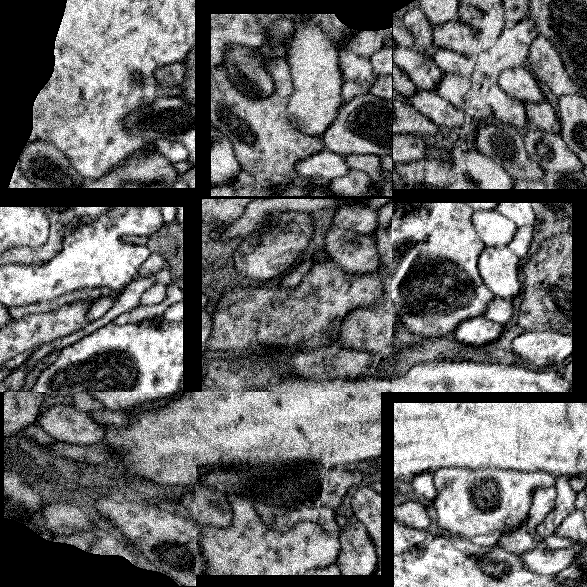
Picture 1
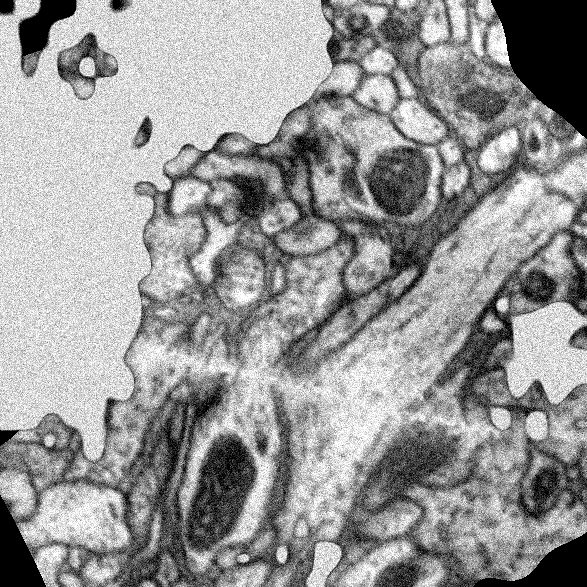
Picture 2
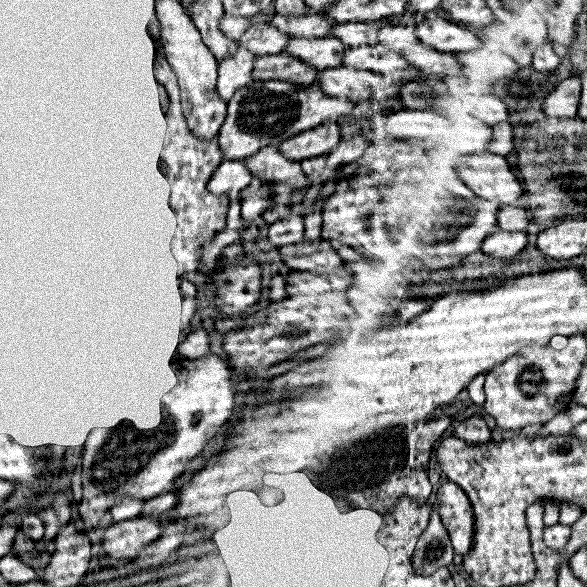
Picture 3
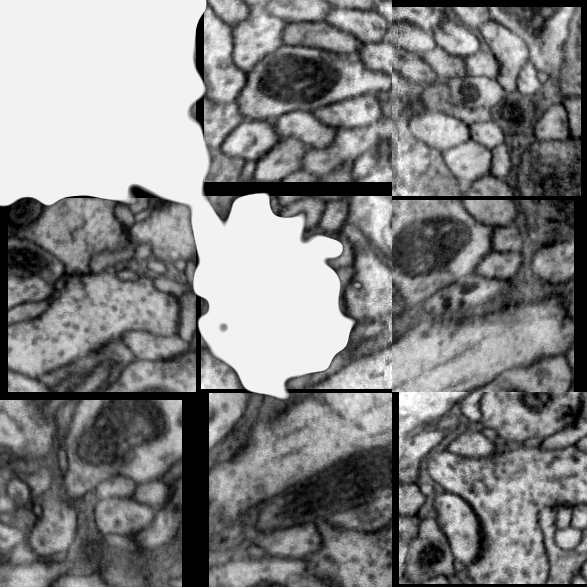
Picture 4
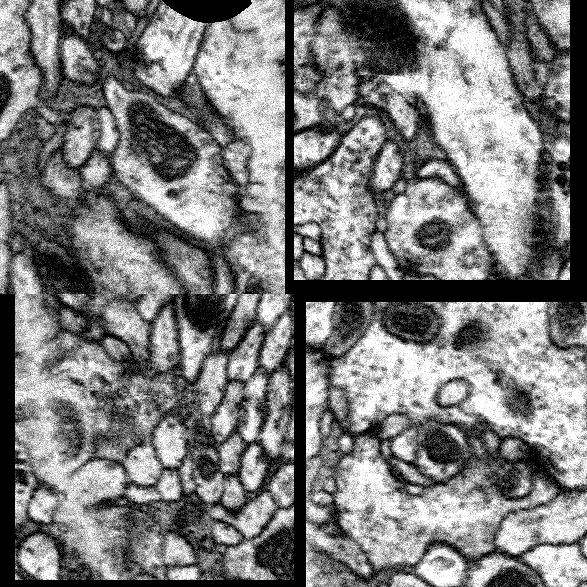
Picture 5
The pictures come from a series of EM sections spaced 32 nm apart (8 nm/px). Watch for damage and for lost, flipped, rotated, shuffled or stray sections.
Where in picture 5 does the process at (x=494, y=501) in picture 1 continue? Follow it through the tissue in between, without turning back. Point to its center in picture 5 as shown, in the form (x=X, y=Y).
(x=430, y=237)

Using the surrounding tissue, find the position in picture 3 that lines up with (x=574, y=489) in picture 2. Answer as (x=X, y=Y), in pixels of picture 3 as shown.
(x=452, y=571)

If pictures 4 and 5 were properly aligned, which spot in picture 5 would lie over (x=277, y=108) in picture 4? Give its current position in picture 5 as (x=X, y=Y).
(x=477, y=584)

